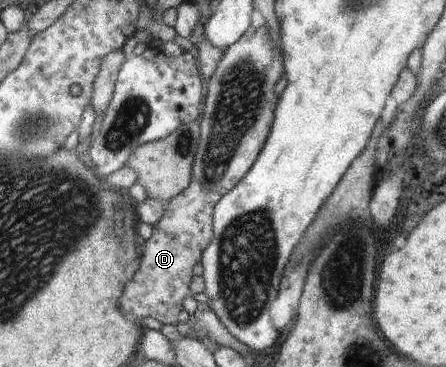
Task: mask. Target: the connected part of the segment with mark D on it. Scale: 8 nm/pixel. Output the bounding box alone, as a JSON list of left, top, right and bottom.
[118,25,283,326]

